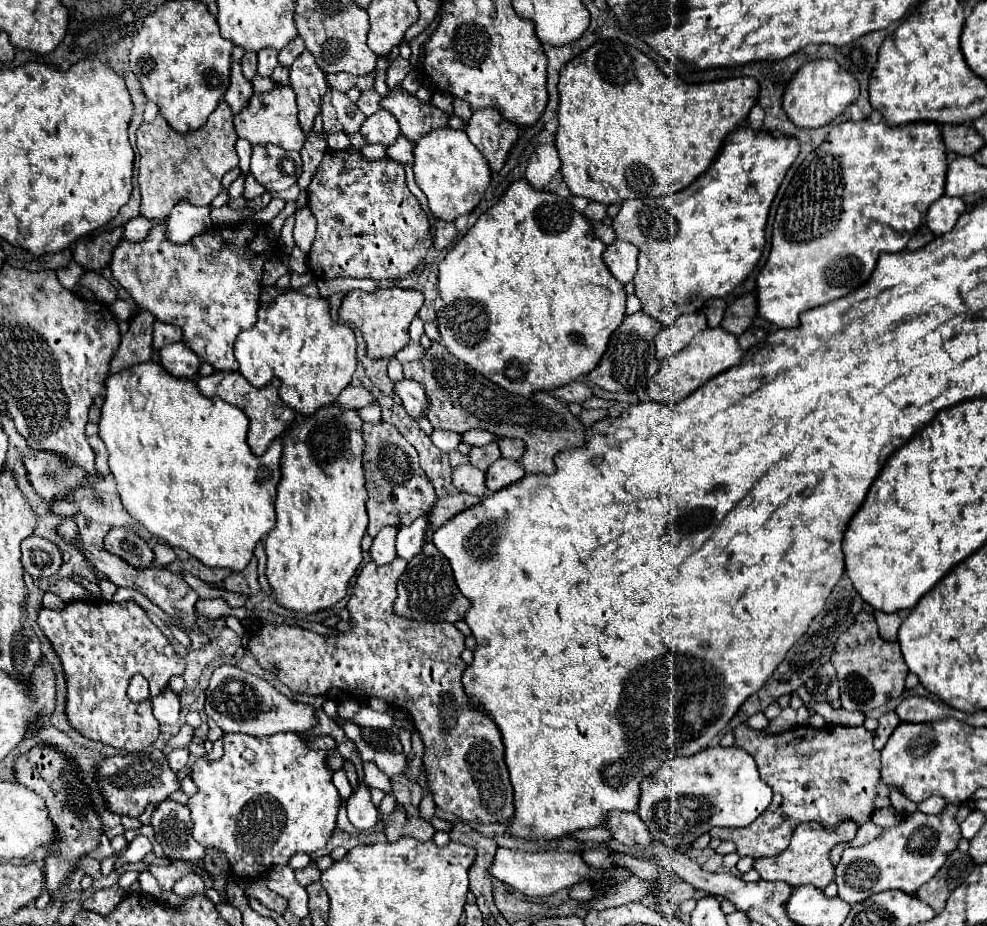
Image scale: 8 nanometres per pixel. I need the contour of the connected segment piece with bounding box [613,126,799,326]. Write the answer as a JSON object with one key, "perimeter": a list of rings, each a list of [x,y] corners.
{"perimeter":[[[741,126],[729,134],[711,168],[679,194],[651,200],[627,200],[621,204],[619,214],[613,218],[613,230],[619,240],[639,248],[639,268],[633,284],[643,312],[661,322],[661,326],[671,326],[681,314],[699,312],[707,300],[725,298],[751,274],[765,246],[769,206],[797,154],[799,142],[793,136],[775,138],[767,130]]]}

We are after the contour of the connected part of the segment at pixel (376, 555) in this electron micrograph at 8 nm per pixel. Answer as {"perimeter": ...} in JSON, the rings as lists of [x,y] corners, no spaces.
{"perimeter":[[[387,526],[373,538],[373,546],[371,546],[369,554],[375,564],[389,564],[395,560],[395,556],[397,556],[395,554],[395,536],[397,536],[397,528]]]}

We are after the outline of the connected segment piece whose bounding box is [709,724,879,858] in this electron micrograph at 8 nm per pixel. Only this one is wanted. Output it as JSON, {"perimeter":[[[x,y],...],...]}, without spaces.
{"perimeter":[[[747,724],[735,730],[735,746],[751,754],[757,762],[761,778],[773,788],[771,806],[747,828],[711,828],[711,838],[731,840],[739,856],[763,858],[781,854],[791,840],[793,830],[803,822],[819,822],[835,828],[845,820],[857,826],[875,814],[875,798],[879,786],[879,752],[873,746],[873,732],[863,726],[813,728],[795,726],[783,734],[763,734]]]}

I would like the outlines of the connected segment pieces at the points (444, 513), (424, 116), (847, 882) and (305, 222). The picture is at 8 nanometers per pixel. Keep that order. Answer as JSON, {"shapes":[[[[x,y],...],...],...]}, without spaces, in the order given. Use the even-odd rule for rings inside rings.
{"shapes":[[[[453,494],[453,496],[443,496],[437,498],[437,502],[433,504],[431,512],[429,512],[429,530],[435,532],[439,526],[443,526],[449,518],[453,518],[455,514],[475,506],[479,502],[477,496],[471,494]]],[[[405,90],[389,92],[389,96],[381,100],[381,106],[385,110],[391,110],[391,114],[399,122],[401,134],[407,136],[407,140],[411,140],[413,144],[427,132],[447,126],[449,120],[443,110],[435,108],[429,102],[419,102]]],[[[953,804],[949,806],[949,810],[937,816],[917,812],[907,816],[901,824],[893,828],[885,828],[877,840],[861,848],[847,846],[835,872],[839,898],[849,904],[855,904],[863,902],[871,894],[885,890],[901,890],[905,894],[915,894],[925,882],[929,882],[937,874],[937,870],[945,864],[947,856],[957,848],[957,842],[961,840],[959,824],[955,822],[955,812],[957,806]]],[[[303,208],[295,214],[295,230],[293,230],[293,236],[295,236],[295,246],[301,248],[305,254],[309,254],[309,248],[311,248],[311,242],[315,238],[315,230],[317,230],[317,222],[315,222],[315,216],[311,214],[309,208]]]]}

